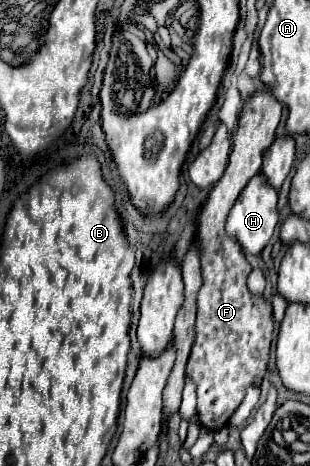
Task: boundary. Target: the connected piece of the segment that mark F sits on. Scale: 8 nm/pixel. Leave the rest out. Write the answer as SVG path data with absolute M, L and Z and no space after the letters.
M255 93L243 107L239 129L233 133L233 151L227 173L211 189L199 221L197 243L201 251L203 287L199 291L197 337L187 361L187 375L197 385L199 423L209 431L219 431L229 423L233 411L241 405L247 387L259 387L265 375L269 345L273 333L271 305L263 297L249 293L245 279L251 271L241 247L225 233L225 223L233 203L251 177L261 171L261 157L275 141L275 129L281 121L281 103L273 93Z

